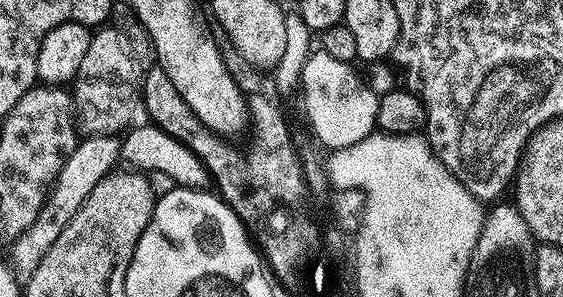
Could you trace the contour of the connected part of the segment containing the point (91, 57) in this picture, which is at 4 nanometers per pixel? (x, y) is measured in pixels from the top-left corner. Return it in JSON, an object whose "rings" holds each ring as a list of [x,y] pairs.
{"rings":[[[99,27],[92,32],[89,51],[85,51],[85,59],[81,59],[81,67],[73,82],[73,100],[77,112],[77,121],[82,132],[87,135],[97,133],[122,134],[135,121],[133,120],[135,104],[138,106],[141,101],[141,67],[139,69],[139,61],[131,54],[131,49],[127,46],[126,35],[119,29],[107,28]]]}

